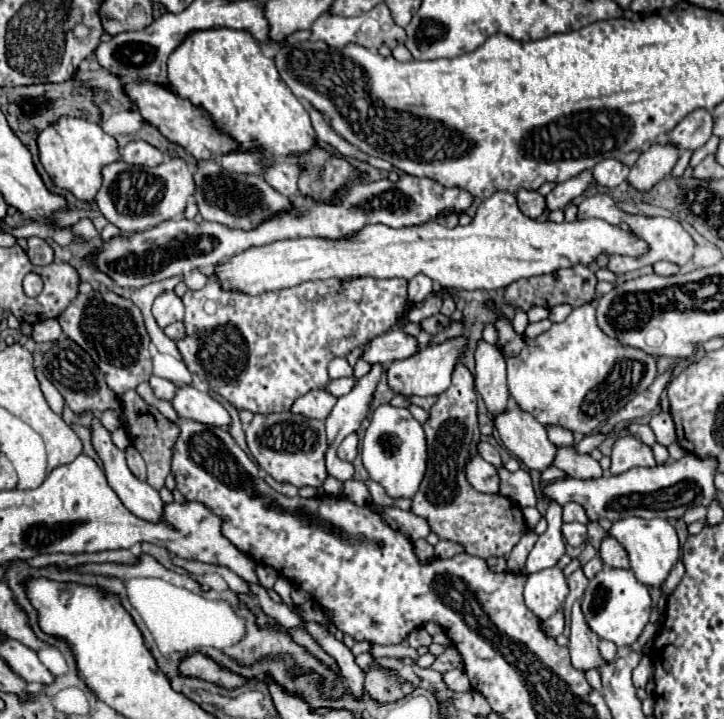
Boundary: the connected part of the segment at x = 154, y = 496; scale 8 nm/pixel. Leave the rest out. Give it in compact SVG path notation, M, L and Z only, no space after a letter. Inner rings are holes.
M98 417L92 419L90 423L90 433L92 433L92 447L94 451L98 453L98 457L102 459L104 463L104 473L106 473L106 479L108 479L108 485L114 489L114 493L120 497L120 501L124 503L126 509L130 509L134 515L146 519L146 521L158 521L160 515L162 515L162 509L164 509L164 503L158 495L156 489L152 489L146 481L140 481L138 477L132 475L132 471L128 469L126 465L126 457L124 457L124 451L120 451L112 439L110 439L110 433L106 431L106 427L100 423Z

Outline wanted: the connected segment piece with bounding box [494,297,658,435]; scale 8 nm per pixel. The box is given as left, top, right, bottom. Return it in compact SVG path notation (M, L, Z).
M596 297L596 301L592 301L592 303L588 303L588 305L580 305L580 309L574 309L562 323L554 323L546 333L542 333L540 337L534 337L534 339L528 339L528 337L516 333L514 327L512 327L512 323L510 323L510 319L508 319L506 315L498 315L498 319L496 319L496 323L494 323L494 327L496 327L496 331L498 331L496 347L504 353L504 361L506 361L508 391L510 391L512 399L514 399L524 411L528 411L532 417L536 417L542 425L550 425L550 423L554 423L554 425L560 425L560 427L564 427L564 429L570 429L570 431L578 431L578 433L582 433L582 435L588 435L588 433L592 433L602 421L608 421L608 411L610 411L610 417L612 417L618 409L622 409L622 407L624 407L628 401L632 401L638 393L646 391L646 389L652 385L652 381L656 379L658 357L646 355L644 351L640 351L640 349L632 349L632 347L628 347L628 345L620 345L620 341L616 341L614 337L608 337L608 335L596 325L596 303L598 302L599 298Z

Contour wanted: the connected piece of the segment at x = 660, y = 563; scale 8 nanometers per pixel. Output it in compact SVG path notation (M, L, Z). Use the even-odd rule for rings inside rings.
M626 517L620 521L614 521L610 531L610 537L614 537L628 553L630 567L636 575L636 579L650 587L660 587L670 569L680 559L680 543L676 529L666 519L642 519L642 517Z

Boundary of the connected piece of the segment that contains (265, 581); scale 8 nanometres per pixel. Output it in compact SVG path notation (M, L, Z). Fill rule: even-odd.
M258 565L256 573L260 585L266 587L266 589L270 589L270 587L276 583L276 579L280 577L280 575L276 573L276 569L272 569L272 567L268 567L268 565Z

